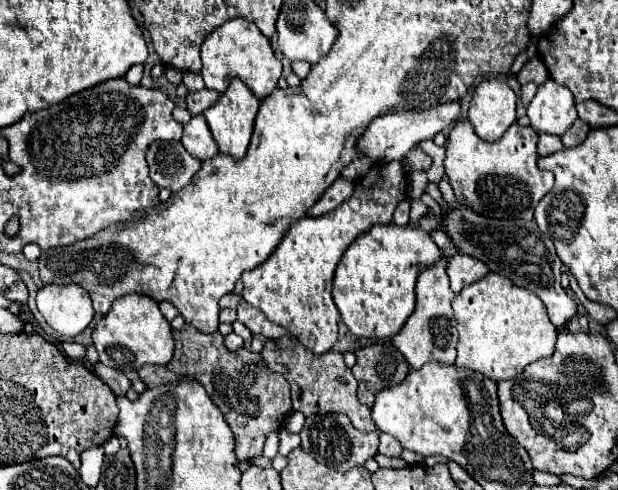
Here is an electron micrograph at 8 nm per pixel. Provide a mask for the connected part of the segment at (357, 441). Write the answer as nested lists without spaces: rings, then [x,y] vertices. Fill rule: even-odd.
[[[318,413],[318,415],[306,417],[306,423],[300,431],[300,439],[302,439],[300,447],[308,455],[312,455],[318,463],[334,467],[338,471],[350,471],[352,467],[362,467],[368,459],[376,455],[378,443],[380,443],[378,437],[380,437],[378,431],[364,433],[354,429],[350,419],[342,413]]]

